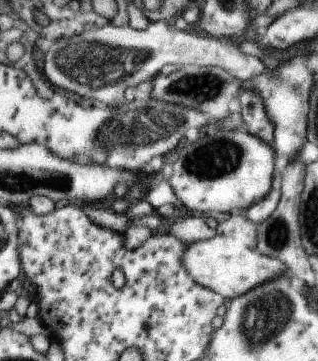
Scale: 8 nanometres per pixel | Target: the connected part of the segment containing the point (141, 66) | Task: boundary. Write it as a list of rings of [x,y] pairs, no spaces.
[[[166,21],[150,22],[146,29],[135,30],[130,26],[117,27],[106,25],[99,29],[84,31],[80,35],[54,41],[51,49],[45,52],[45,75],[53,88],[58,87],[63,91],[72,91],[82,97],[89,97],[103,101],[123,100],[123,93],[129,87],[136,87],[140,83],[151,81],[165,65],[177,65],[182,68],[186,65],[219,66],[229,72],[231,77],[241,82],[249,81],[261,73],[265,73],[265,65],[257,56],[241,52],[239,45],[234,45],[231,38],[205,37],[192,34],[185,29],[169,25]]]

